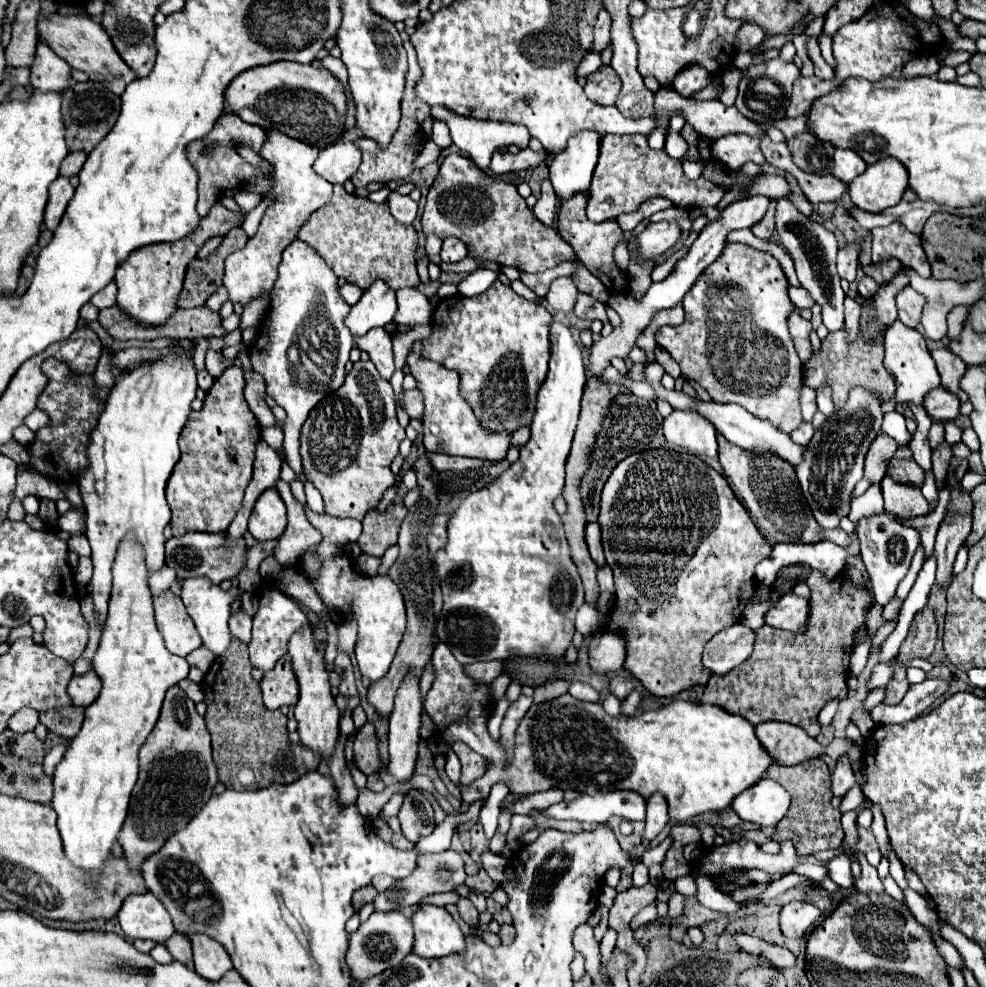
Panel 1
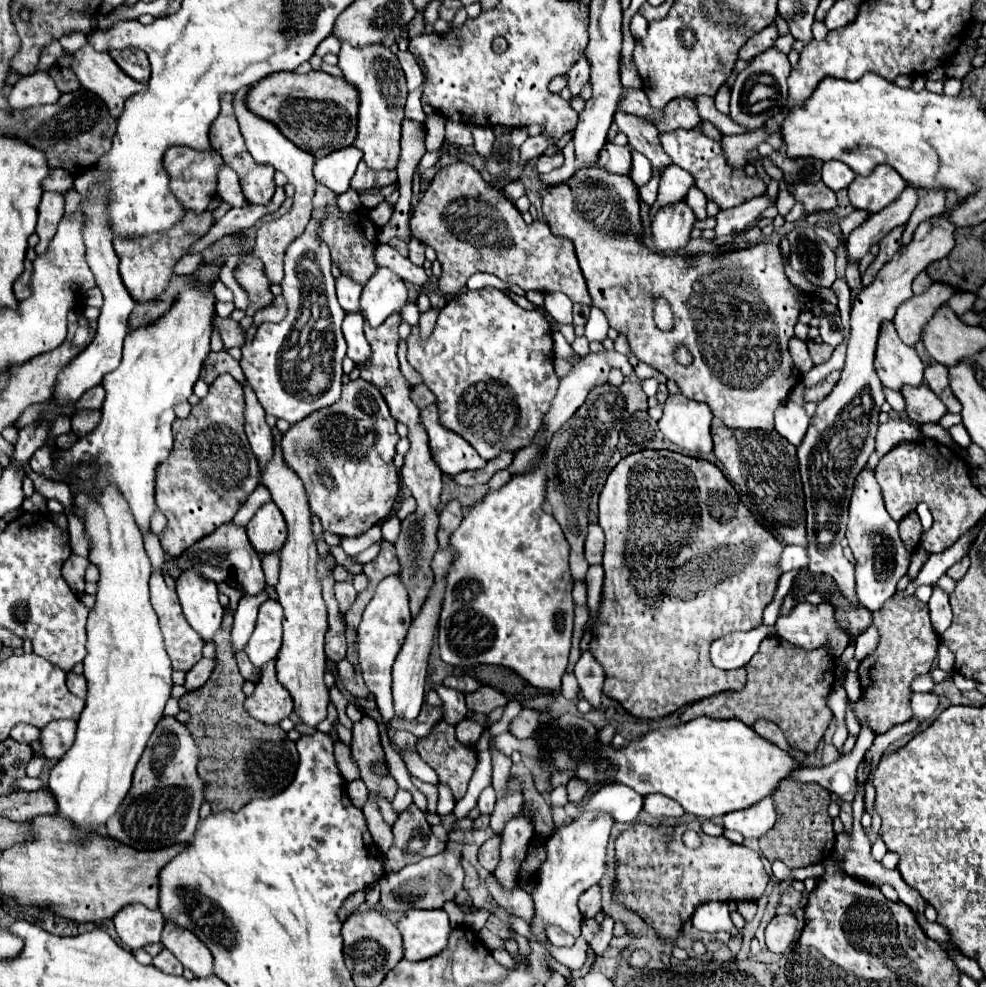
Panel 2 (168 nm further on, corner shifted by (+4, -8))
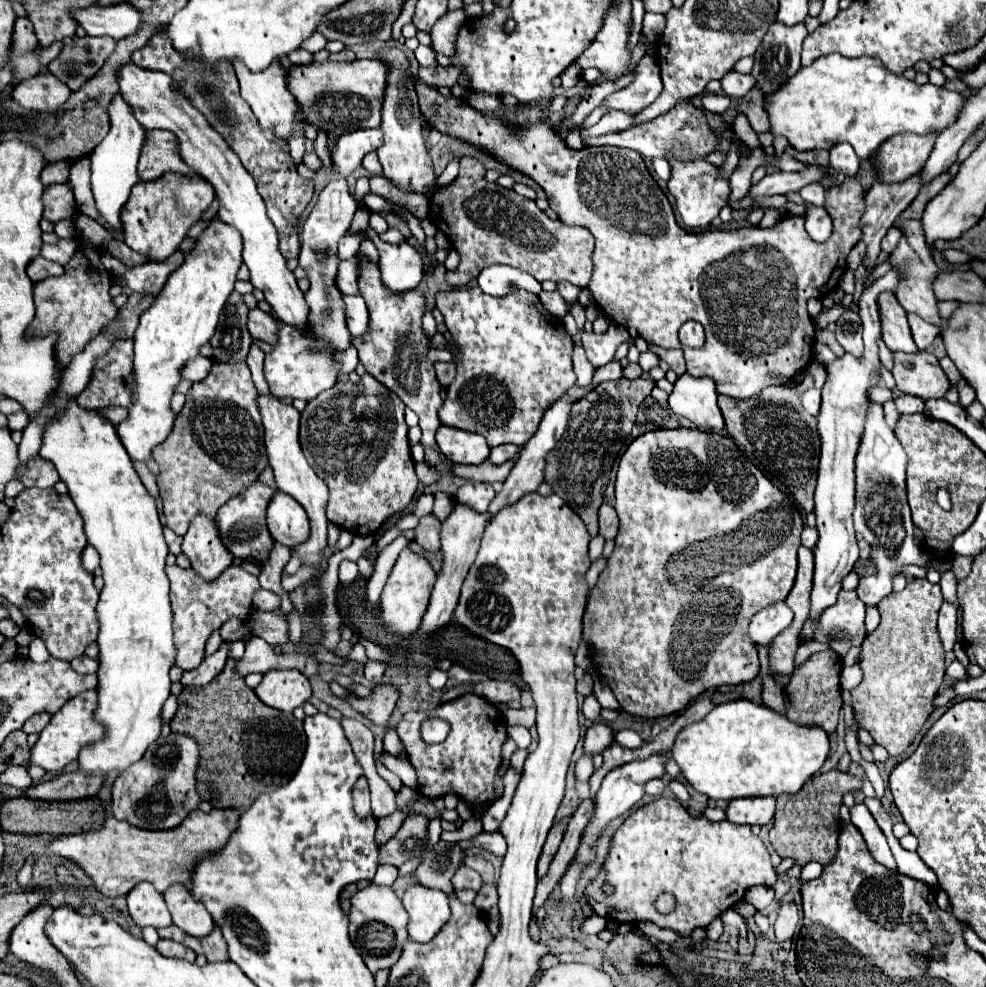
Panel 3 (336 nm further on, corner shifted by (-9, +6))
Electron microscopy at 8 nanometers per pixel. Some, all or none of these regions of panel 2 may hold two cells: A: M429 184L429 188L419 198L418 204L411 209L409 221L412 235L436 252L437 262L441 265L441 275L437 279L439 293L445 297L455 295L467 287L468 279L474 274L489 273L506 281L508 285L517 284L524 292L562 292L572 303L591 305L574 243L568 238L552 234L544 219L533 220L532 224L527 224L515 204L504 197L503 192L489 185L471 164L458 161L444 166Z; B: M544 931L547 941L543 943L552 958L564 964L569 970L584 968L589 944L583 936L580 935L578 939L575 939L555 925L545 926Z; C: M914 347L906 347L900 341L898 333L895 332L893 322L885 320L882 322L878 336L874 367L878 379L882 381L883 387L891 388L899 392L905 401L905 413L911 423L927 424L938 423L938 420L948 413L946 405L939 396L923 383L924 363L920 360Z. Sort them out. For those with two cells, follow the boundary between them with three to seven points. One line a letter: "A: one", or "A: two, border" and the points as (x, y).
A: one
B: two, border (575, 939), (569, 946), (558, 946), (547, 941)
C: two, border (922, 383), (914, 386), (906, 384), (898, 391)

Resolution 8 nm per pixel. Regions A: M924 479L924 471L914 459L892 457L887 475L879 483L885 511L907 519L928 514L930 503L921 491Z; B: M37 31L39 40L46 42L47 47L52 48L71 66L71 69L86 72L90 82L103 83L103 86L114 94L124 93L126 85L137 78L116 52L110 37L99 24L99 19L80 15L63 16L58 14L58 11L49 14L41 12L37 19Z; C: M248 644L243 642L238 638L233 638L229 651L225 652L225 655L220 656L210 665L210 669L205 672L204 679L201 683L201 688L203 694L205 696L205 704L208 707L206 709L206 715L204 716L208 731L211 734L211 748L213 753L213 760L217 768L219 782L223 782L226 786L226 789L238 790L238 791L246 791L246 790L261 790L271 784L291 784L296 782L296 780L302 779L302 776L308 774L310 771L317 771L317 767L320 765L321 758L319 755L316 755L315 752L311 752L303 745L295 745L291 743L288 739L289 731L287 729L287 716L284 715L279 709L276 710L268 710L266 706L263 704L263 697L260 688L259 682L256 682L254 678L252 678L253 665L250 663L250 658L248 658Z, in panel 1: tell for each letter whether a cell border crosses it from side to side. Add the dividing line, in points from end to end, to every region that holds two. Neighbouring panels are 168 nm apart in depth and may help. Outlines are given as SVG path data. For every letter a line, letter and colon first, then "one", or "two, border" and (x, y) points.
A: two, border (887, 475), (891, 475), (900, 482), (920, 487)
B: one
C: one

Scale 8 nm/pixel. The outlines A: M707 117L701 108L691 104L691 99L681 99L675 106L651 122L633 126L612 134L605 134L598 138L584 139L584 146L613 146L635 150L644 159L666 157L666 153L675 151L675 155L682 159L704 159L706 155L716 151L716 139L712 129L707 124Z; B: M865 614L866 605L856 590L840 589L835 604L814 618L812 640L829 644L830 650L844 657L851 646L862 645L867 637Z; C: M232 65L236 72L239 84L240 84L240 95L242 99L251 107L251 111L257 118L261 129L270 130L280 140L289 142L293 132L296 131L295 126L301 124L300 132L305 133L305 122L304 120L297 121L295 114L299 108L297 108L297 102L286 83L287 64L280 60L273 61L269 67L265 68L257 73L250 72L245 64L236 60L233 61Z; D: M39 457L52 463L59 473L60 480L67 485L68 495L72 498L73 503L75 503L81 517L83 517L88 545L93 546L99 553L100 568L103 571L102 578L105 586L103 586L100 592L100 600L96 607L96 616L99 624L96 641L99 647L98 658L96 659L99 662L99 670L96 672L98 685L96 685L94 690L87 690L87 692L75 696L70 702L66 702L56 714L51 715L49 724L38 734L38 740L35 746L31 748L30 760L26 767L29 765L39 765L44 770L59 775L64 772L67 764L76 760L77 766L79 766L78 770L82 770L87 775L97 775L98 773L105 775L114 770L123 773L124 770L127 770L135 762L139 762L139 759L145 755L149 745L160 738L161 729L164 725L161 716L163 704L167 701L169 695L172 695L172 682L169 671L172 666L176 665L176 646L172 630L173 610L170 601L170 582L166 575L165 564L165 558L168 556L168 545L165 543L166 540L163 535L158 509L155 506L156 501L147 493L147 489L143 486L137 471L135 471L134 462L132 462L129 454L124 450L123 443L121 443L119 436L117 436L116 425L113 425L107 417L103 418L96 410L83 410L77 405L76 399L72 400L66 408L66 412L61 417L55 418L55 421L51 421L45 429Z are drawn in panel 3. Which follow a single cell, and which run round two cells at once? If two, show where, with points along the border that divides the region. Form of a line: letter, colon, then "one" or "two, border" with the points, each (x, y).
A: one
B: one
C: one
D: two, border (96, 689), (97, 702), (92, 717), (102, 727), (103, 734), (87, 743), (76, 759)

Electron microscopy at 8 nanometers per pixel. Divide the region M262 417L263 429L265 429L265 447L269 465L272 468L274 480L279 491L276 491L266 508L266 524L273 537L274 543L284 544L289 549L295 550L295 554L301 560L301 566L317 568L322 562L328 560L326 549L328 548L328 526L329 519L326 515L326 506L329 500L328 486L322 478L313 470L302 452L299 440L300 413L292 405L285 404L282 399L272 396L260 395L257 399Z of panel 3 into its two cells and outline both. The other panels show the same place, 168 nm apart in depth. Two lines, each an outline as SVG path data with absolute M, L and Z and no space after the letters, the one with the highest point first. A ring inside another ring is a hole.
M260 395L257 399L262 417L263 429L265 429L265 447L269 465L272 468L274 480L279 491L289 494L308 516L310 533L304 542L294 546L295 554L301 560L301 566L317 568L322 562L328 560L326 549L328 548L329 519L326 515L326 506L329 500L328 486L322 478L313 470L302 452L299 440L300 413L292 405L285 404L282 399L272 396Z
M276 491L266 508L266 524L274 543L284 544L289 549L304 542L310 533L305 510L294 498Z

